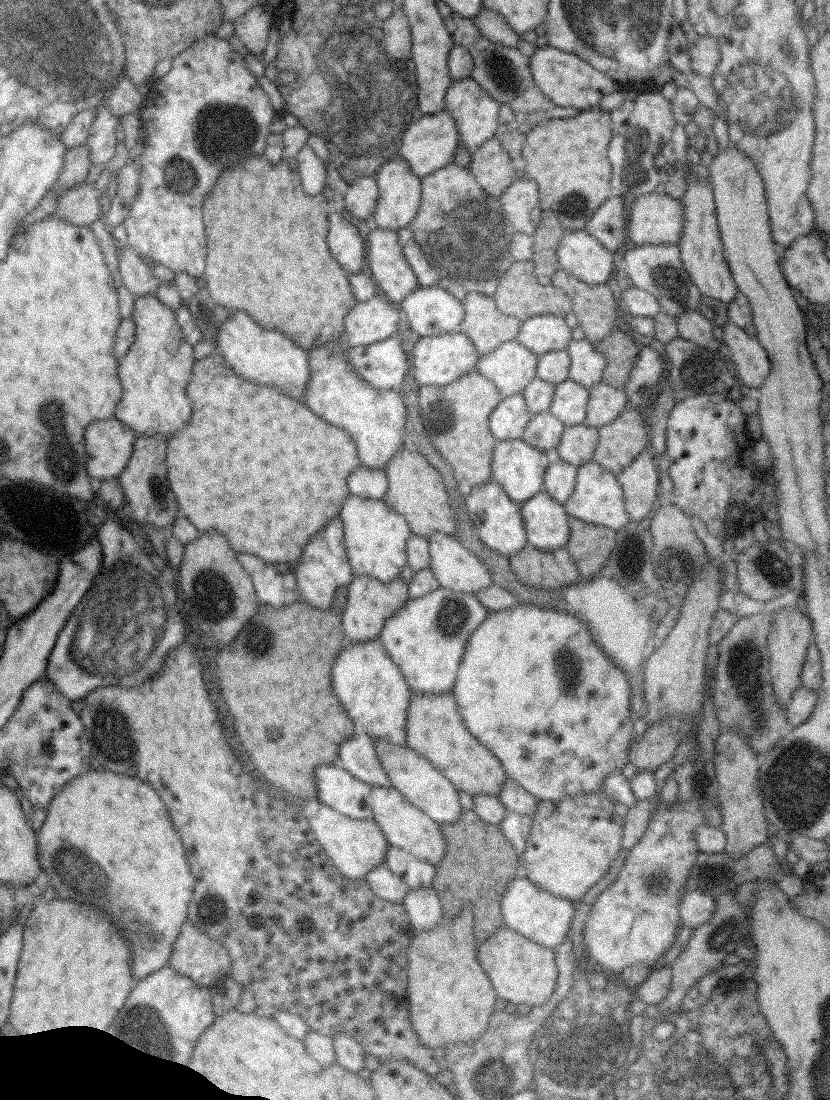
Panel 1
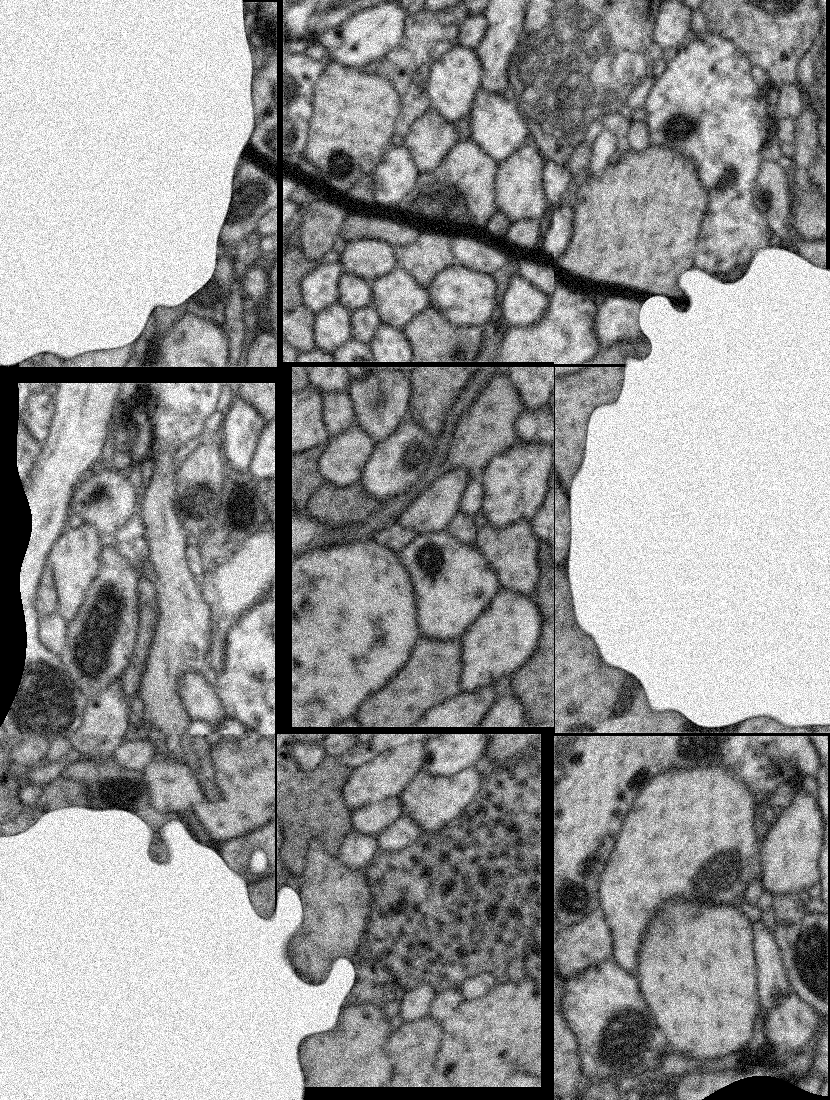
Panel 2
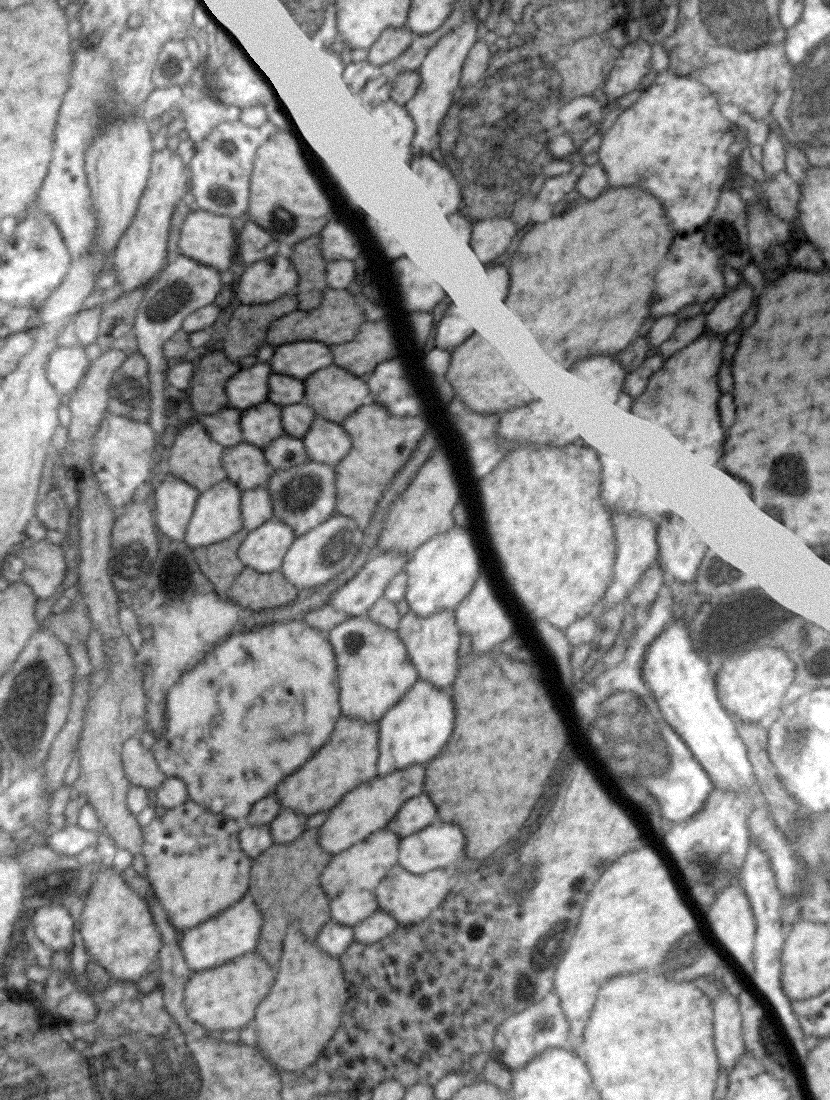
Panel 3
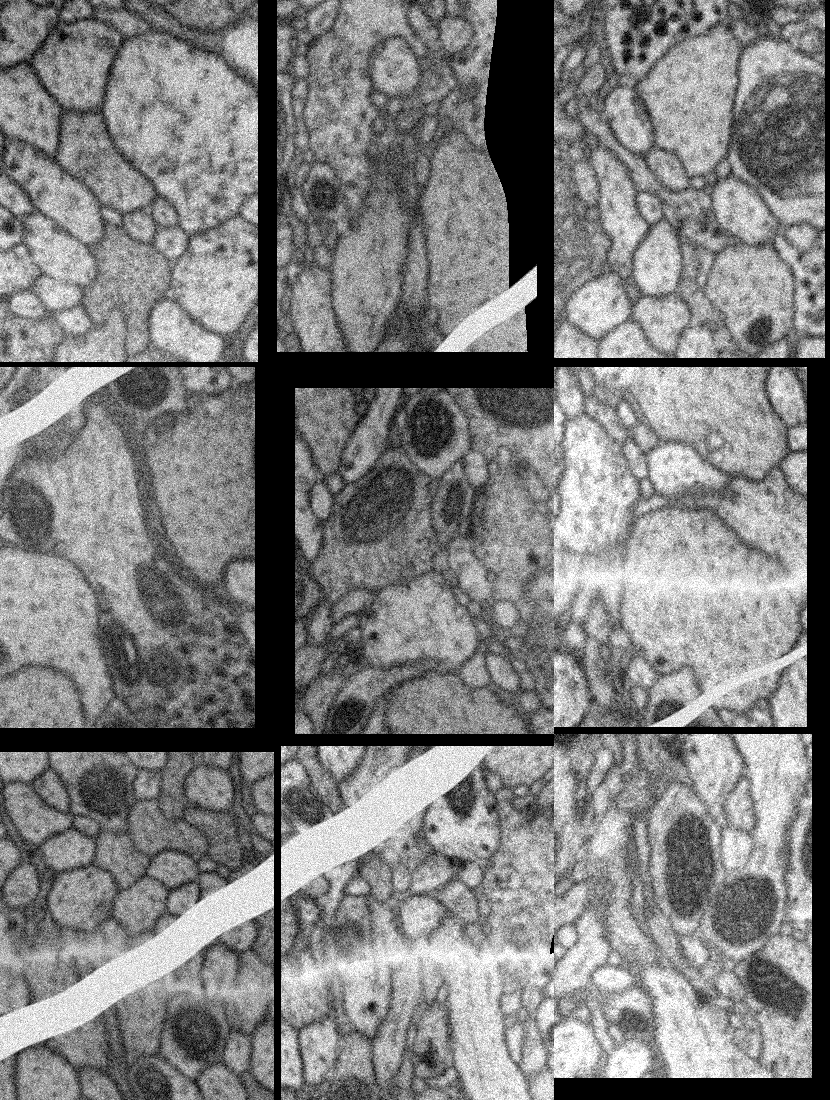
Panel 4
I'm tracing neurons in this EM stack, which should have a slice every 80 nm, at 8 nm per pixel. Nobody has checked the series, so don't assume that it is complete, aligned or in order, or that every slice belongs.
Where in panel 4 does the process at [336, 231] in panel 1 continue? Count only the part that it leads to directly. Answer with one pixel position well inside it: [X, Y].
[784, 391]

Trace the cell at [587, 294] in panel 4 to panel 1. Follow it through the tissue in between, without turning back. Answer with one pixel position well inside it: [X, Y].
[431, 143]

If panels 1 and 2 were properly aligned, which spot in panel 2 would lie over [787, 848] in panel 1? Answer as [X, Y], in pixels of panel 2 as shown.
[44, 755]

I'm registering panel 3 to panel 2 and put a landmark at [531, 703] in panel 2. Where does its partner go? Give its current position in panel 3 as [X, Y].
[438, 802]

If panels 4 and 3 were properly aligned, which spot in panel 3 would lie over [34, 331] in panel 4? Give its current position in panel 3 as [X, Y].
[376, 948]

